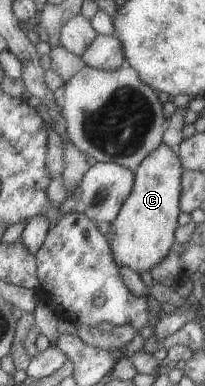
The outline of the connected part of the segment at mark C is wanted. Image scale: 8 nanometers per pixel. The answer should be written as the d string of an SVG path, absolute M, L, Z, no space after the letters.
M164 142L146 154L133 171L131 192L104 235L117 266L126 266L140 275L145 270L150 271L168 254L174 244L173 234L177 228L182 172L180 158Z

